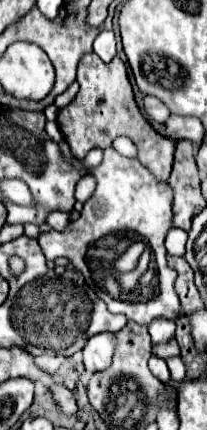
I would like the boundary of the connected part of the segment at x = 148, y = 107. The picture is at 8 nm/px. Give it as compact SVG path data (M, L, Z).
M144 96L144 112L148 114L148 118L152 118L154 122L164 124L166 118L170 116L170 110L154 96Z

